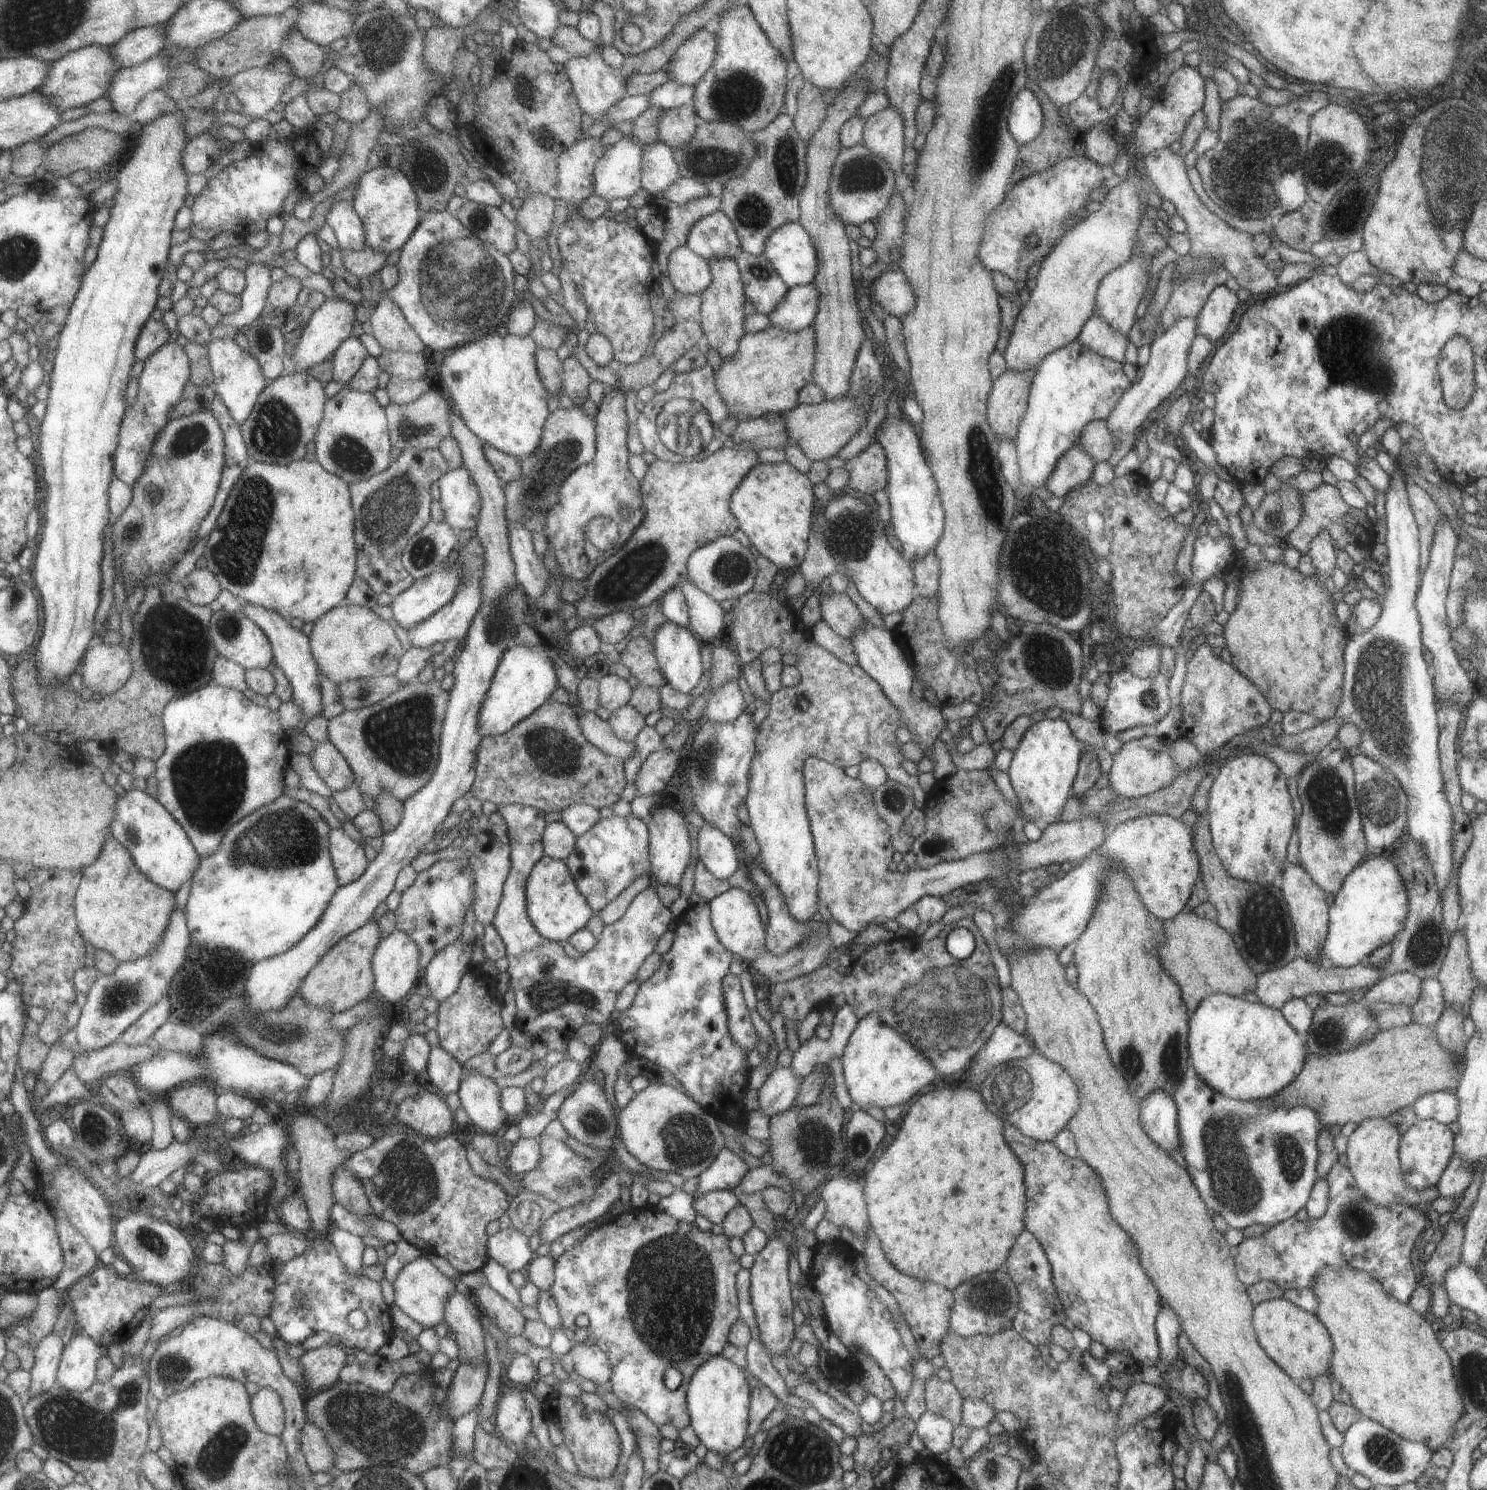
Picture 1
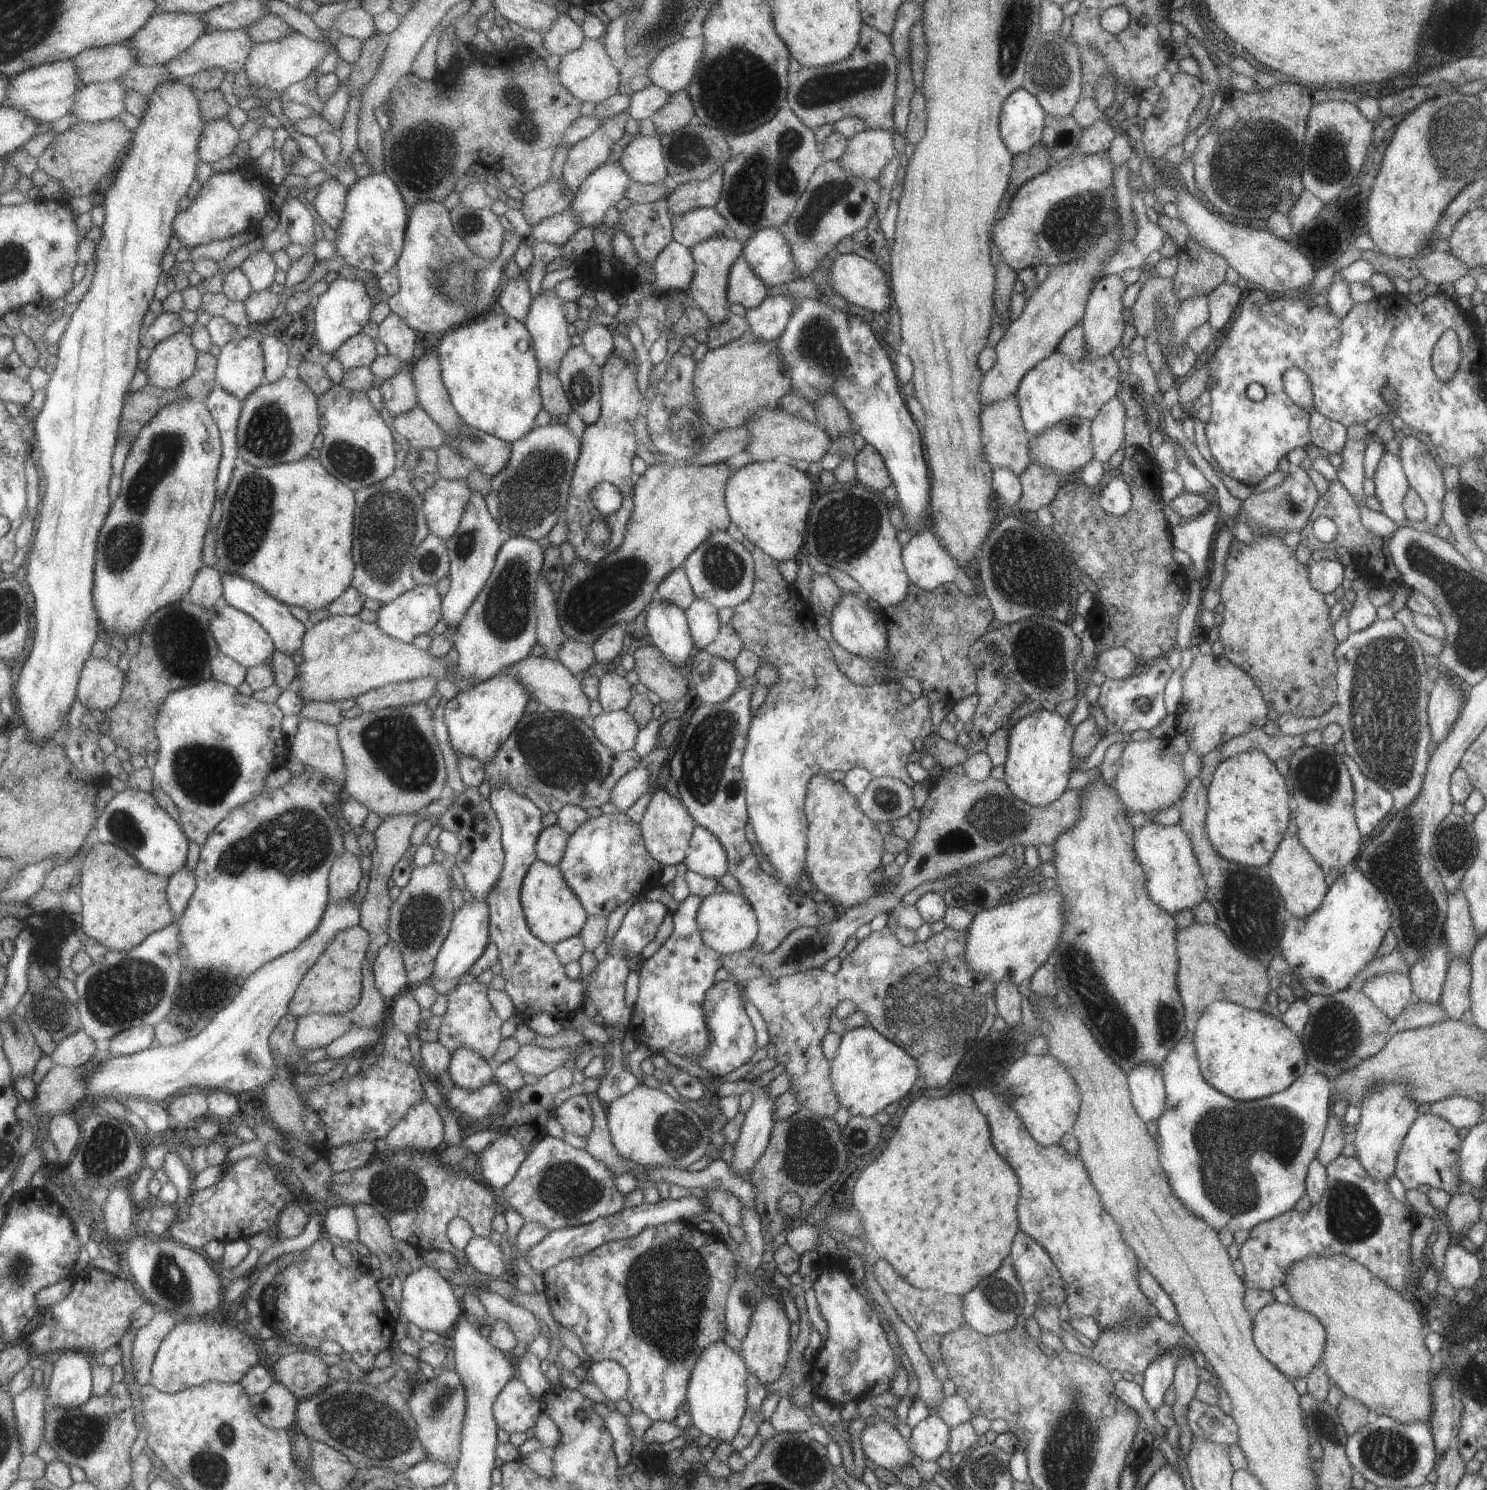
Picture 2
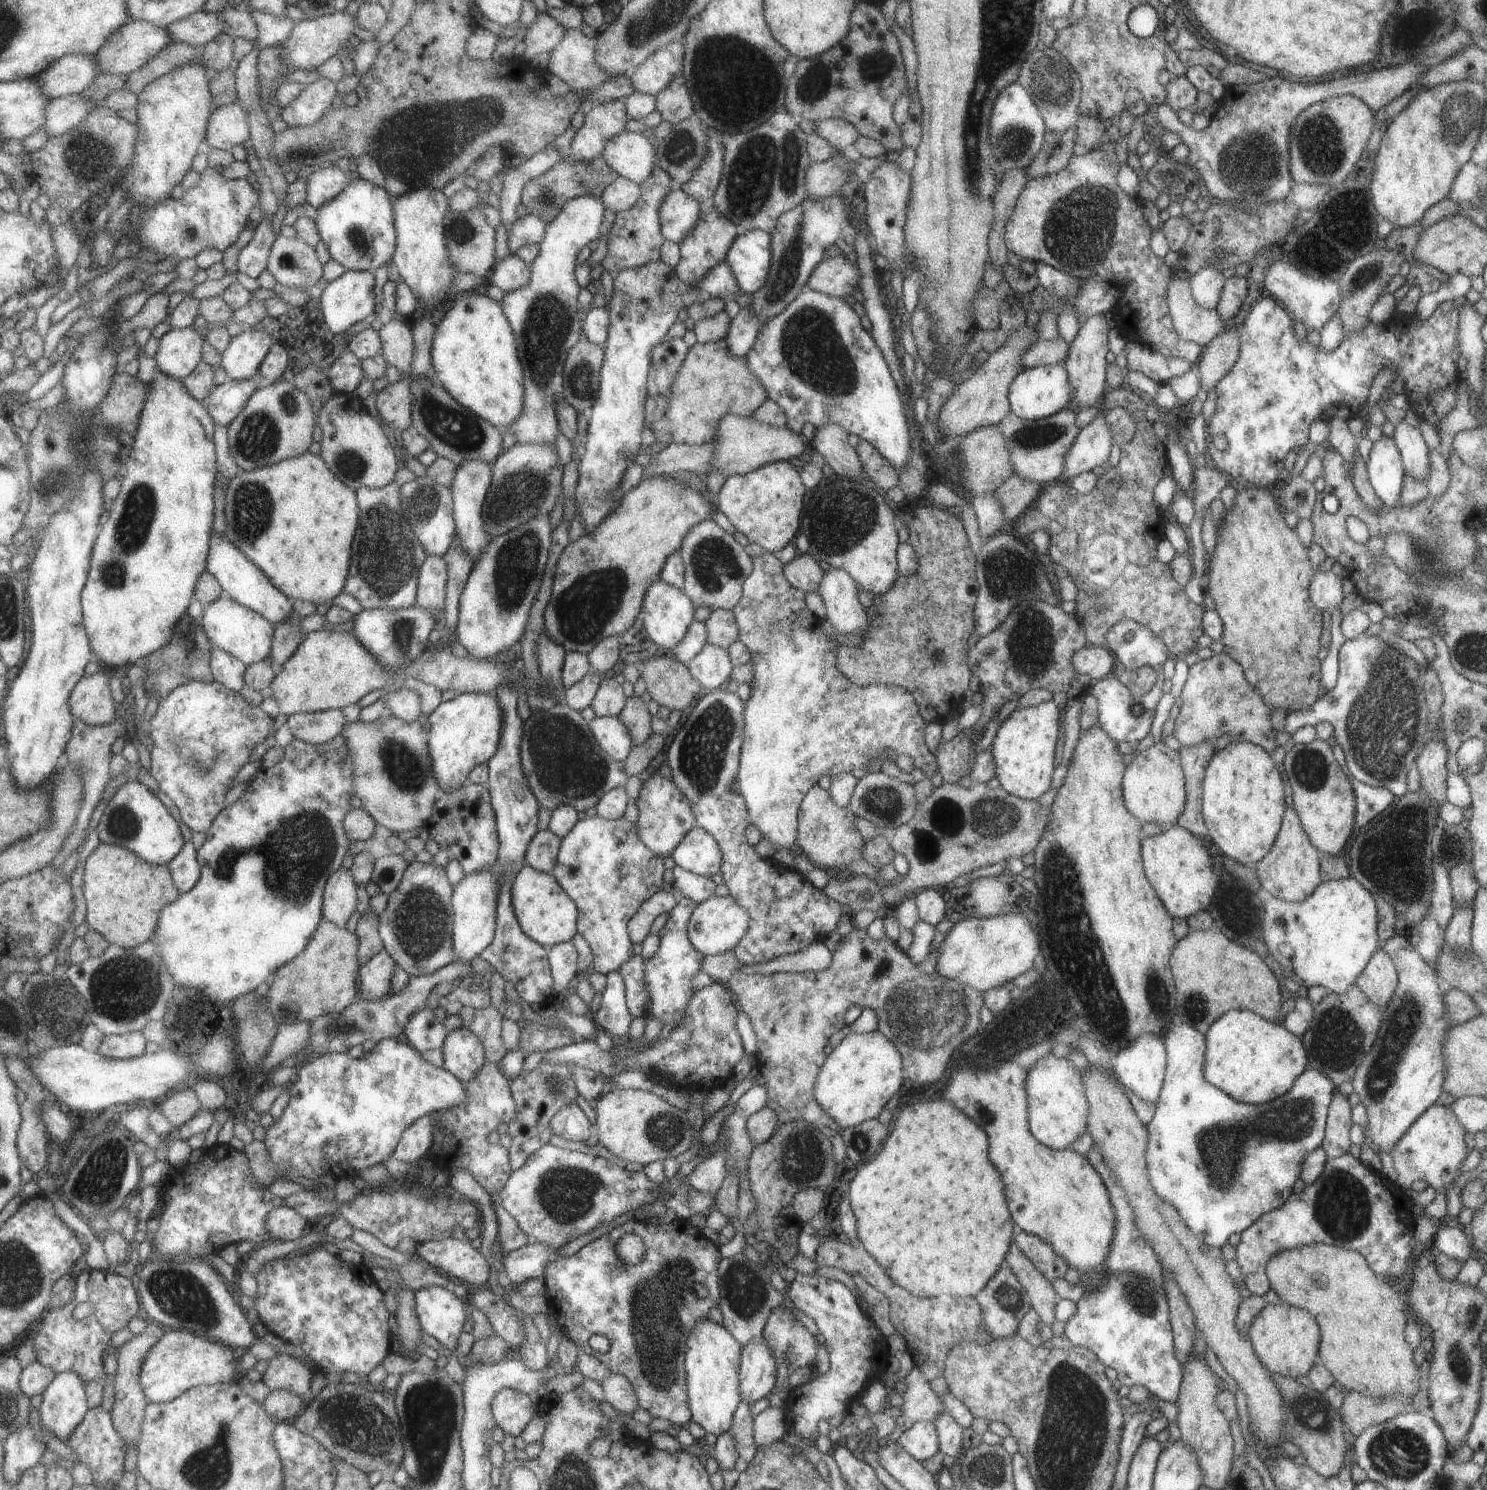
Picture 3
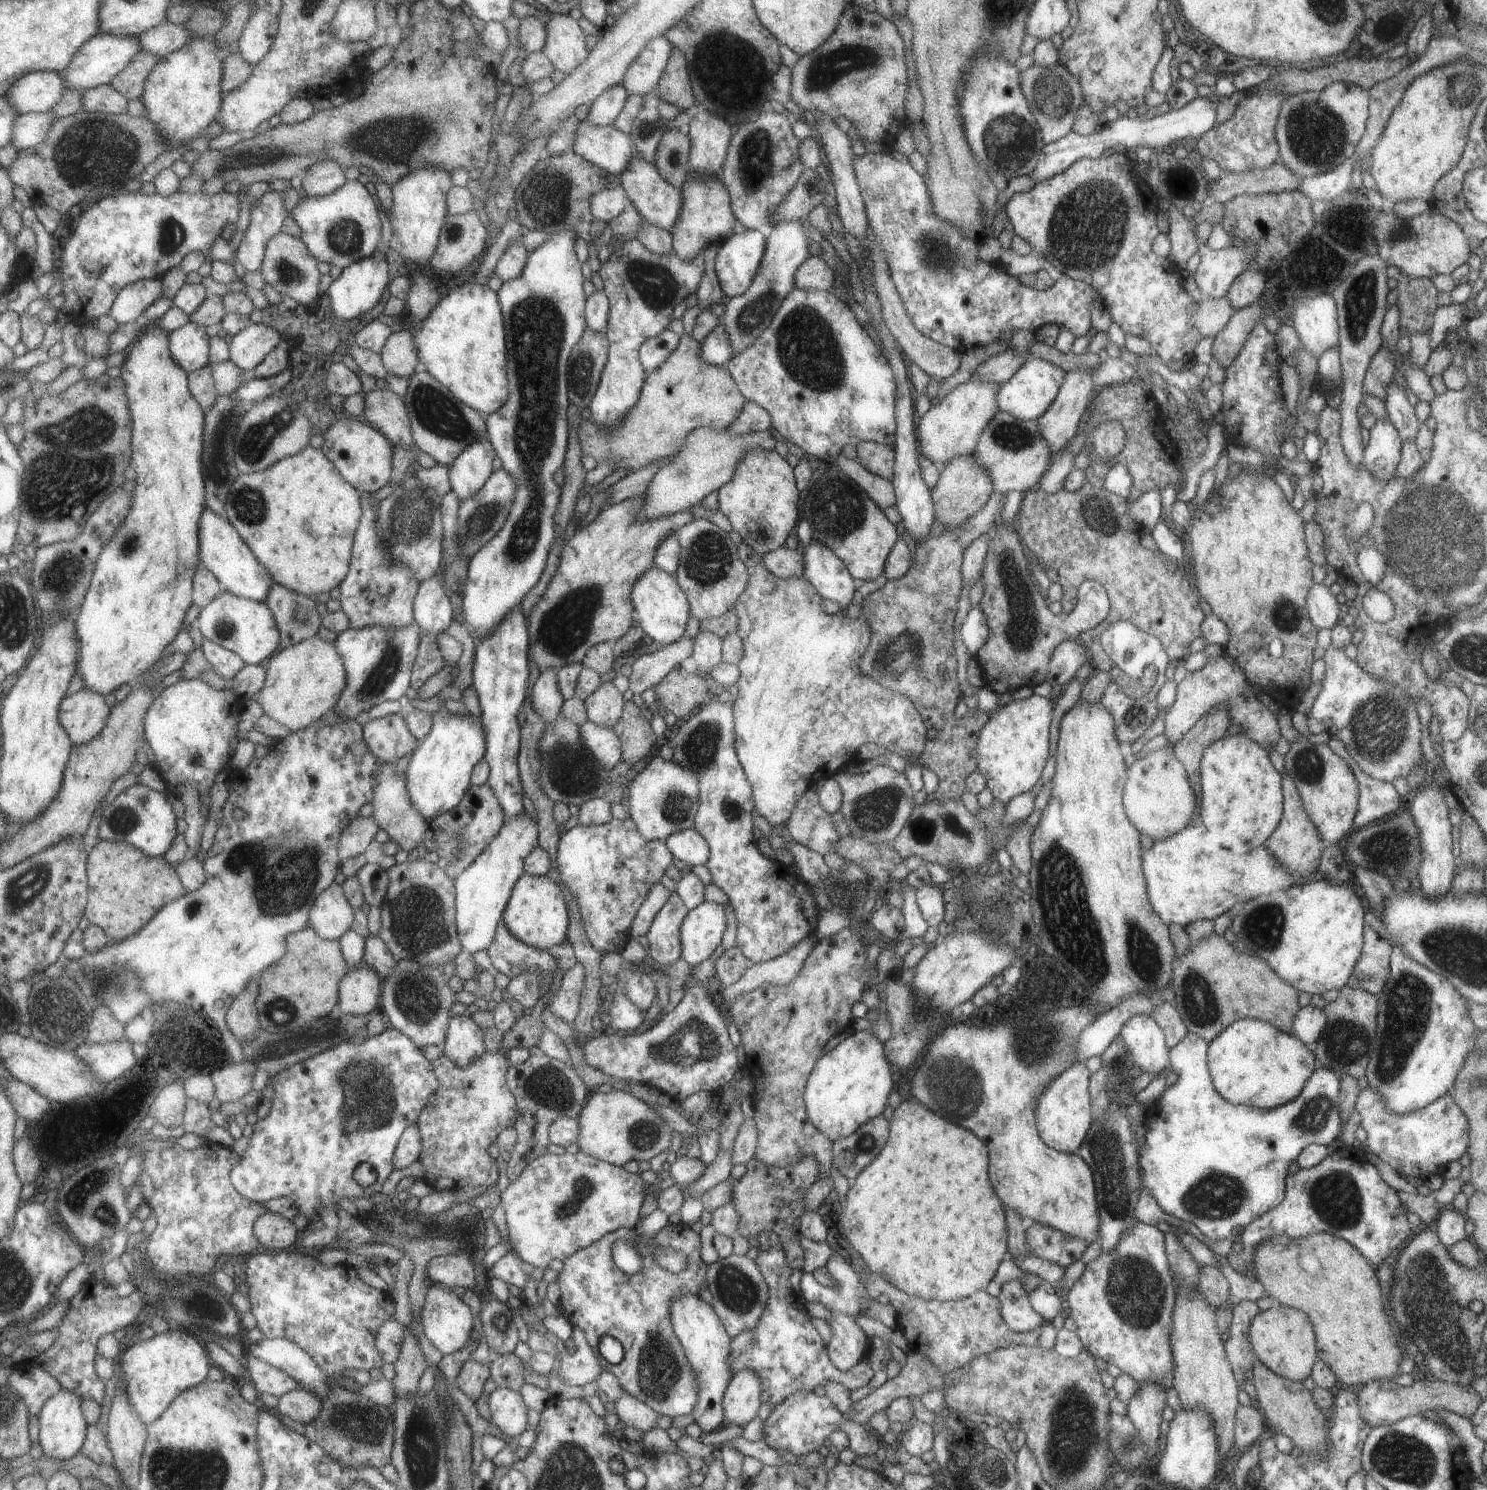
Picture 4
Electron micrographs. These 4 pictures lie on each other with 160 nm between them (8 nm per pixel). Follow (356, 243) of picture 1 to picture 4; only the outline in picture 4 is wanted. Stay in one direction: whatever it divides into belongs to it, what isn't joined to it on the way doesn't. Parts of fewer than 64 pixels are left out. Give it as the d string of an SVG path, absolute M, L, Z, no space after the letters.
M333 159L318 162L302 173L302 187L308 197L332 194L347 182L345 168Z

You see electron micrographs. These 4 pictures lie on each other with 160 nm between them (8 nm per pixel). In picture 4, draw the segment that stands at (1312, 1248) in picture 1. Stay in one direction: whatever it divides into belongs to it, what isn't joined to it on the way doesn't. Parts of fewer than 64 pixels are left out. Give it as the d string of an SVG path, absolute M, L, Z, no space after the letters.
M1341 1146L1325 1156L1317 1166L1289 1173L1284 1182L1281 1202L1249 1222L1239 1234L1241 1252L1252 1258L1245 1263L1245 1277L1255 1278L1253 1250L1257 1250L1261 1242L1276 1236L1297 1239L1327 1232L1355 1246L1373 1264L1380 1264L1396 1248L1405 1248L1403 1243L1407 1242L1412 1227L1407 1222L1398 1192L1381 1180L1379 1172L1369 1164L1361 1149Z

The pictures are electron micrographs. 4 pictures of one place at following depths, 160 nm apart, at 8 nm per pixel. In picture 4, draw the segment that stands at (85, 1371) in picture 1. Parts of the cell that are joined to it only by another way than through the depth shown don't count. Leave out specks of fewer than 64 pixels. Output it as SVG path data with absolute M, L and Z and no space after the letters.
M61 1388L53 1398L45 1404L40 1413L40 1446L44 1454L49 1454L51 1458L59 1460L68 1460L75 1454L80 1454L88 1438L89 1424L85 1419L84 1400L77 1396L75 1390Z

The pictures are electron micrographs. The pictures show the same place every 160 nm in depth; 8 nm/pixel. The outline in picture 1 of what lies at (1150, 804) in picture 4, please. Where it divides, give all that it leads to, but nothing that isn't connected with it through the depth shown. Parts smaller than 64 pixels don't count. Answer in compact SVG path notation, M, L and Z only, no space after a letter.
M1155 736L1140 737L1122 744L1118 752L1112 756L1109 785L1118 795L1136 799L1171 785L1175 777L1176 764L1170 755L1170 744L1164 744Z

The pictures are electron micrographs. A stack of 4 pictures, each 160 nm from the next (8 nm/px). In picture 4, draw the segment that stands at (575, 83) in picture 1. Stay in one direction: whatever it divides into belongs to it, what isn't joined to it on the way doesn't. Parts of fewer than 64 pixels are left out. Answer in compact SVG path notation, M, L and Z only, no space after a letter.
M552 14L545 22L545 30L547 38L542 54L551 62L554 70L567 76L589 54L586 36L569 15Z

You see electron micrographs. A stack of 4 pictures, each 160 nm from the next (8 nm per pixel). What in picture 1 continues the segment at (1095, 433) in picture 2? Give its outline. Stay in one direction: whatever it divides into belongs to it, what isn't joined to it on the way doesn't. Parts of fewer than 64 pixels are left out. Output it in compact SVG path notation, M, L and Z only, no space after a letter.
M1183 317L1168 326L1163 334L1155 337L1149 344L1149 360L1139 369L1136 381L1113 404L1104 418L1108 431L1114 439L1113 452L1106 460L1112 467L1134 447L1142 428L1143 420L1161 403L1185 378L1188 372L1188 352L1196 335L1196 318Z

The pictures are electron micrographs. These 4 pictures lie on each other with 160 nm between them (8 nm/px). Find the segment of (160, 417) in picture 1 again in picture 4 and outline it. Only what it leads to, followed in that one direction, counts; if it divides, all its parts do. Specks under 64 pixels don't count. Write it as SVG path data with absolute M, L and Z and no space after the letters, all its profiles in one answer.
M187 323L169 333L169 350L188 374L210 364L211 342L209 332L198 323Z

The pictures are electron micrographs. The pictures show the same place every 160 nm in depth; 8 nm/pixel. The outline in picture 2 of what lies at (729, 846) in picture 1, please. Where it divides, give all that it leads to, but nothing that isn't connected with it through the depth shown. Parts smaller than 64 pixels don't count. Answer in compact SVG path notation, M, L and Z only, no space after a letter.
M695 824L689 850L683 861L688 870L706 878L719 879L727 872L727 856L709 830Z

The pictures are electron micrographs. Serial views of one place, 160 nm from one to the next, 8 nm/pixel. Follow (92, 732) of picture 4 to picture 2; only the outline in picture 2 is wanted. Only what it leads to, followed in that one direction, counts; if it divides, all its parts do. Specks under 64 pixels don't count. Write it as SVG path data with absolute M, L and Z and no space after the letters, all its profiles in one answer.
M89 658L78 688L78 700L88 708L107 713L117 705L127 684L127 674L108 658Z

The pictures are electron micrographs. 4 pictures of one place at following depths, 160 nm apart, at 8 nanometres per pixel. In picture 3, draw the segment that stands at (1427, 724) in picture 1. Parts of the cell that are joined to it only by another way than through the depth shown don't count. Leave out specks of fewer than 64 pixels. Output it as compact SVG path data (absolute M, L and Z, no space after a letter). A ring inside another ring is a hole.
M1381 436L1369 449L1366 472L1369 484L1384 507L1395 508L1403 484L1404 469L1392 438ZM1365 634L1343 642L1337 654L1337 662L1339 670L1335 686L1319 700L1315 700L1307 710L1287 713L1283 732L1293 735L1305 725L1315 727L1318 723L1328 723L1333 726L1335 743L1343 750L1345 770L1349 772L1349 776L1362 784L1385 788L1395 798L1400 798L1407 792L1406 774L1410 765L1416 761L1419 742L1423 738L1421 730L1426 726L1423 723L1427 718L1427 704L1423 693L1424 673L1413 660L1389 647L1383 638Z

